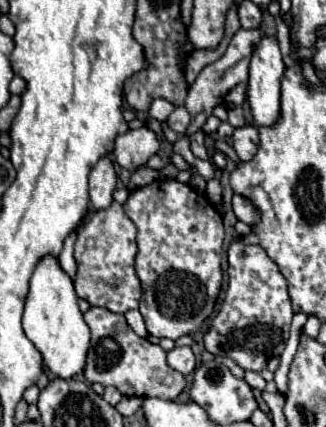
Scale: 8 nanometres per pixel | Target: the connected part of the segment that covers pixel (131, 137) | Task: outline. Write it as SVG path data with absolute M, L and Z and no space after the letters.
M140 127L140 129L130 129L124 135L118 135L114 143L114 159L120 167L128 171L136 171L138 167L146 165L146 161L158 151L160 143L154 135L152 129Z

